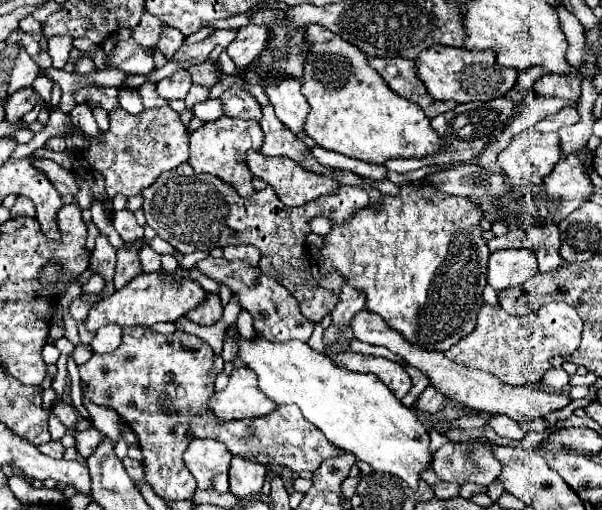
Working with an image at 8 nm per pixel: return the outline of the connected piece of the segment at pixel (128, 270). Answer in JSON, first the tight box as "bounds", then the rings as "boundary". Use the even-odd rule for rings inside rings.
{"bounds":[113,238,143,288],"boundary":[[[137,238],[133,242],[125,242],[123,248],[117,250],[117,266],[115,266],[115,278],[113,278],[115,288],[123,288],[129,280],[133,280],[143,272],[141,262],[137,260],[141,246],[143,246],[143,238]]]}

